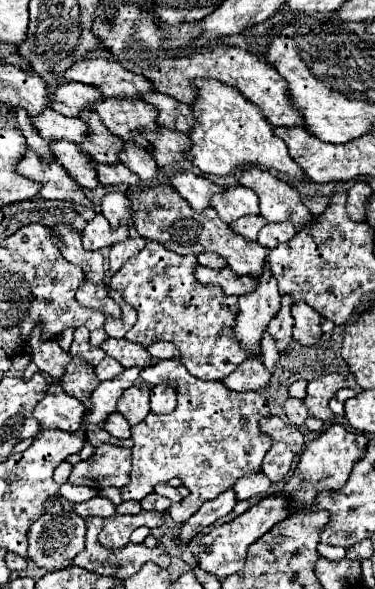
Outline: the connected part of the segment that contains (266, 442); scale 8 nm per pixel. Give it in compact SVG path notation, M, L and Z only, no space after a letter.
M164 360L154 366L148 366L140 372L140 378L148 384L170 384L178 392L178 404L168 416L146 416L140 424L132 426L132 440L136 444L132 448L132 472L130 482L120 488L122 500L142 500L150 492L154 492L154 484L168 482L170 478L180 478L182 484L190 490L190 494L178 506L172 506L174 522L186 522L202 502L216 498L222 490L234 486L238 478L256 474L262 470L262 460L272 446L272 438L260 430L260 422L270 418L270 410L266 400L258 392L234 392L224 386L222 380L200 380L194 378L178 360Z

